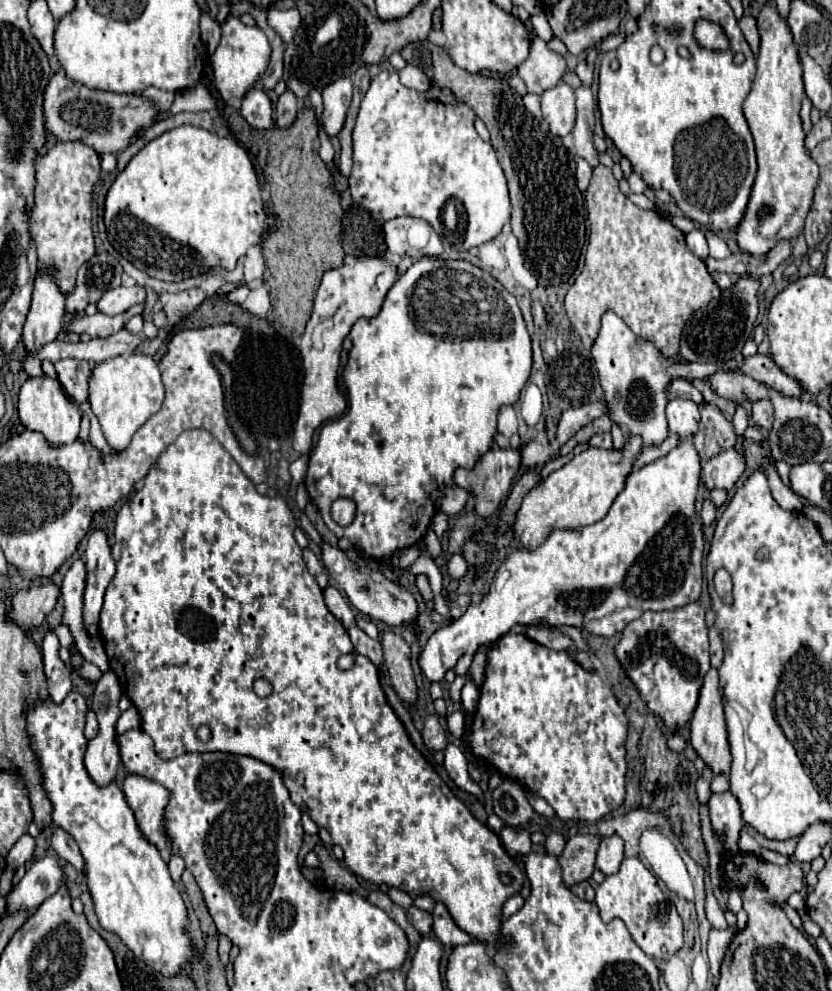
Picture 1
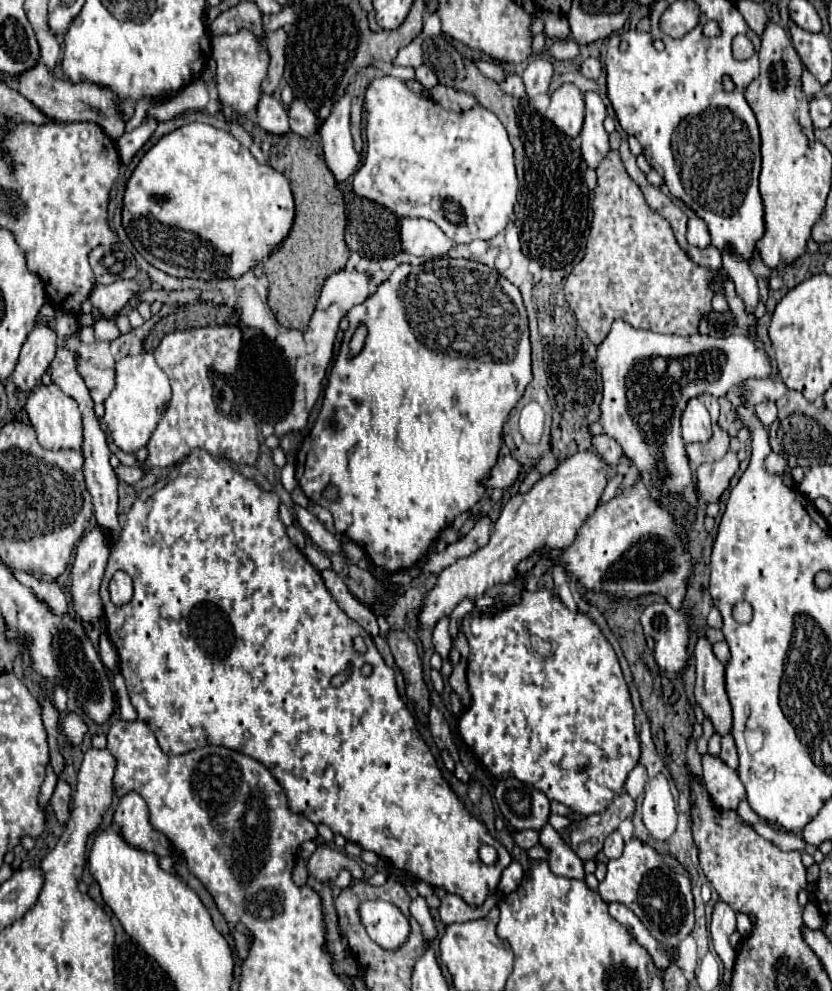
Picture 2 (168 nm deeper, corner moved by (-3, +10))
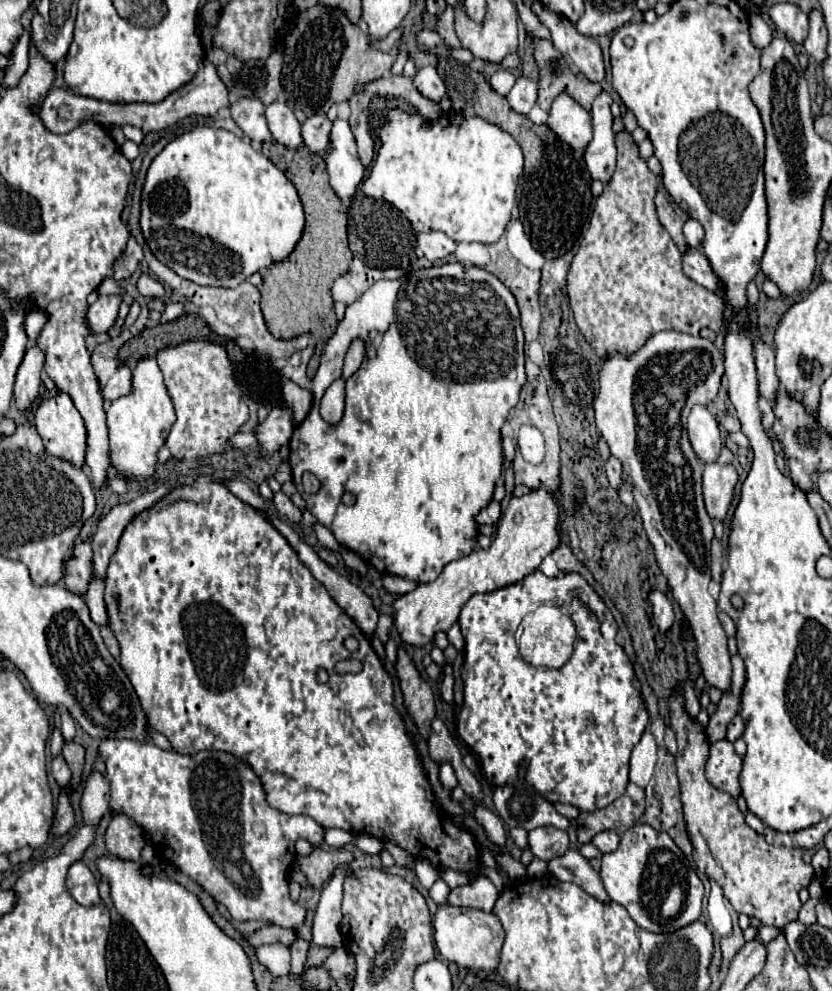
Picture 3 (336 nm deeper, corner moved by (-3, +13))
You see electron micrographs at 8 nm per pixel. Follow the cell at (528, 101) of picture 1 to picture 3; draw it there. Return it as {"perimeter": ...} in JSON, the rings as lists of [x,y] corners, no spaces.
{"perimeter":[[[499,68],[497,72],[493,72],[493,74],[489,76],[491,88],[493,88],[497,94],[501,94],[501,96],[507,96],[507,94],[509,94],[509,90],[511,90],[513,84],[515,84],[515,80],[517,80],[517,76],[515,76],[513,72],[509,72],[509,70],[503,70],[503,68]]]}

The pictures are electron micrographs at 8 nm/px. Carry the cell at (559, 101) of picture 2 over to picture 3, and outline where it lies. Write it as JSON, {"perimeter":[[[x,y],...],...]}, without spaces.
{"perimeter":[[[567,94],[555,98],[547,126],[557,134],[561,142],[569,144],[573,150],[585,150],[589,140],[593,138],[591,114]]]}

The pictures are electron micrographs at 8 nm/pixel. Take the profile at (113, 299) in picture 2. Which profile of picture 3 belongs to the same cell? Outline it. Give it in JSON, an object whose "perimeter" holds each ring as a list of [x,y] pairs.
{"perimeter":[[[99,296],[99,300],[87,308],[85,324],[97,334],[107,332],[117,318],[119,302],[121,302],[119,296]]]}

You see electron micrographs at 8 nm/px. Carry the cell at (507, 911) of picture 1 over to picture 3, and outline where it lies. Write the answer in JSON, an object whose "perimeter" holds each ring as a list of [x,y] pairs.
{"perimeter":[[[443,904],[437,908],[437,912],[433,916],[433,928],[435,928],[433,938],[435,938],[437,950],[445,960],[457,962],[459,966],[463,966],[467,970],[491,972],[497,968],[505,934],[503,934],[501,922],[495,918],[493,912]]]}

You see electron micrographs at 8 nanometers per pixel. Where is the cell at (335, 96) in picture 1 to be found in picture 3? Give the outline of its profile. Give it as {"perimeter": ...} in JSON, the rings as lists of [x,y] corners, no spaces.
{"perimeter":[[[345,120],[333,122],[331,148],[325,154],[325,162],[331,176],[331,188],[343,202],[349,202],[365,178],[365,168],[359,162],[355,138]]]}

